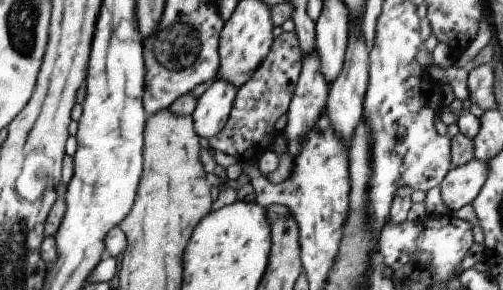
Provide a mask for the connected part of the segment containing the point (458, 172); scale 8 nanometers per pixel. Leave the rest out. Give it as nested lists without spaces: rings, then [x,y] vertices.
[[[474,158],[466,164],[451,168],[438,184],[440,198],[448,212],[455,212],[464,205],[470,205],[476,198],[485,179],[485,163]]]

